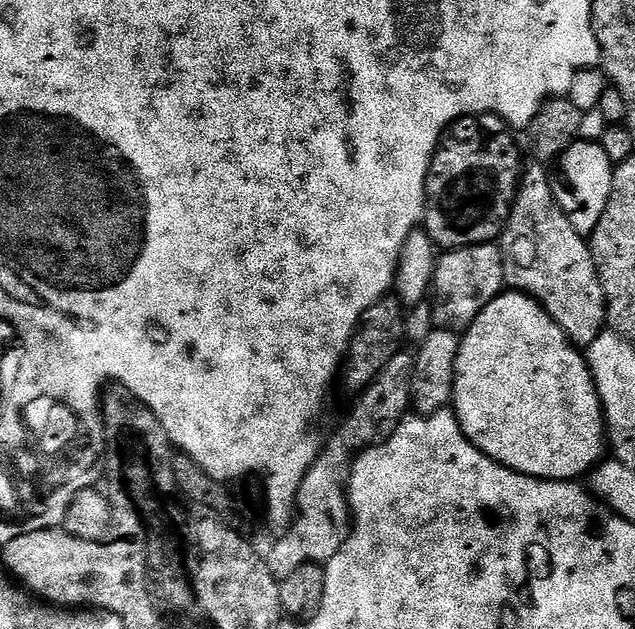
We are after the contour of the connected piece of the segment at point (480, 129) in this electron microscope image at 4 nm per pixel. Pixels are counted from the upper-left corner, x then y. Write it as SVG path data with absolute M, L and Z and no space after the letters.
M461 116L449 124L444 129L444 134L440 137L440 143L437 144L436 152L432 156L423 223L433 245L444 250L493 243L503 233L508 216L512 212L516 189L520 187L522 159L520 160L520 148L512 137L515 135L508 130L492 132L490 125L480 123L484 122L477 117Z

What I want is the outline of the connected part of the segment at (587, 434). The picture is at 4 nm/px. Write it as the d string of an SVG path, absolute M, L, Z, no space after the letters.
M505 290L496 296L491 302L484 305L484 309L474 318L468 331L460 336L460 349L456 359L454 370L454 390L452 391L451 407L456 414L456 420L462 426L468 441L482 454L486 454L494 462L506 466L523 476L533 476L539 480L567 480L579 481L579 476L587 477L599 465L606 456L606 425L604 423L604 408L600 405L600 395L596 389L596 383L592 377L592 371L588 369L588 361L585 353L577 348L568 336L550 318L548 311L536 300L523 292Z

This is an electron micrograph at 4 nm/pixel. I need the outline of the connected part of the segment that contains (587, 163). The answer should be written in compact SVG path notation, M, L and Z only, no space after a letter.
M585 138L577 139L561 156L557 156L550 168L552 189L558 206L570 218L570 226L578 230L582 237L591 237L593 230L602 222L602 214L610 202L614 165L606 158L606 150L602 150L599 142L592 144Z

